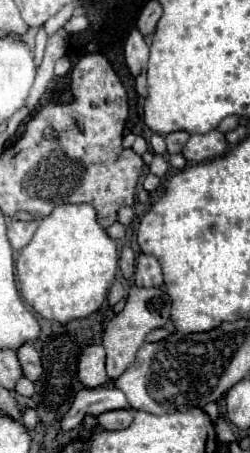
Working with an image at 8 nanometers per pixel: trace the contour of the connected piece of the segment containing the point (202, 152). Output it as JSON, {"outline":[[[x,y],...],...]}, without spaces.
{"outline":[[[215,129],[215,131],[203,133],[203,135],[191,135],[185,149],[183,149],[183,155],[185,155],[187,161],[199,163],[199,161],[205,161],[205,159],[219,157],[225,151],[227,151],[225,135]]]}

